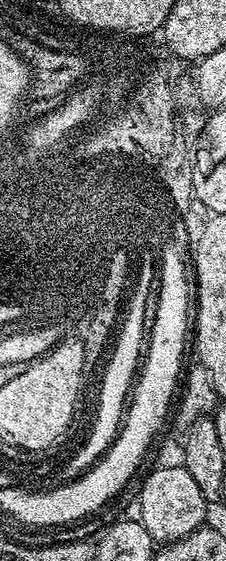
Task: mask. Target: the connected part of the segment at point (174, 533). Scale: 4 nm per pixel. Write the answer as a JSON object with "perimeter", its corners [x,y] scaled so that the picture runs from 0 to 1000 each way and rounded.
{"perimeter":[[[796,825],[726,829],[637,850],[637,865],[611,888],[611,907],[615,900],[611,925],[637,934],[646,947],[664,947],[677,966],[690,968],[783,964],[841,954],[907,934],[903,920],[929,907],[929,895],[898,886],[889,870],[858,861],[854,848]]]}

